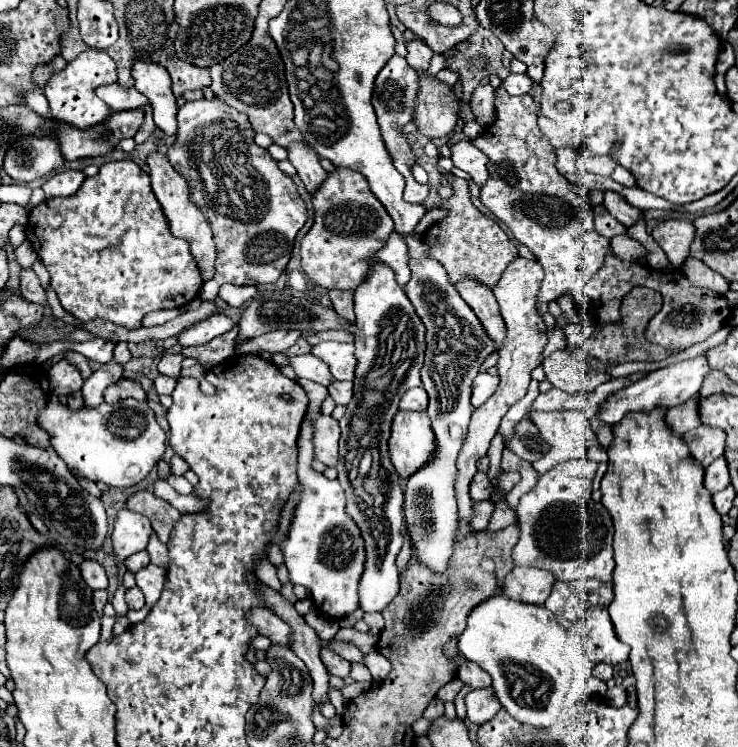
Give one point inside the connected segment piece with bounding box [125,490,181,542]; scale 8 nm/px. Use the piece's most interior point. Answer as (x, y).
(162, 516)

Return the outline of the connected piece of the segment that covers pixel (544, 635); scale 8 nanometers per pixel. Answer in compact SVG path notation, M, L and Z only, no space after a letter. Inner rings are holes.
M495 594L467 616L467 626L459 636L459 650L491 676L495 696L515 720L535 728L549 728L585 694L583 686L579 690L577 684L579 678L587 676L571 670L567 656L561 660L565 638L565 630L545 606L531 606Z

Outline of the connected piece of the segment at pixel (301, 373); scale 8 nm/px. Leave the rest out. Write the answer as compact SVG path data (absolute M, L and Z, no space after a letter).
M311 354L291 356L289 366L295 370L297 378L307 378L307 380L313 380L313 382L323 384L323 386L329 386L331 380L333 380L333 376L329 372L329 366L323 360L313 358Z

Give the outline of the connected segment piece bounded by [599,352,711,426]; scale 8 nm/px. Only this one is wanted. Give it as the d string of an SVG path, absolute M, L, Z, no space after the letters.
M707 352L691 358L691 360L683 360L683 362L675 362L675 364L669 364L665 368L659 368L655 372L649 372L647 376L643 376L639 382L635 384L629 384L625 386L623 390L619 390L617 394L609 396L601 406L599 406L599 414L601 414L601 420L605 424L615 424L619 422L625 412L649 412L653 410L655 406L661 406L661 408L671 408L671 406L677 406L681 402L685 402L687 398L693 398L703 380L707 378L707 374L711 372L711 366L709 366L709 360L707 360Z

